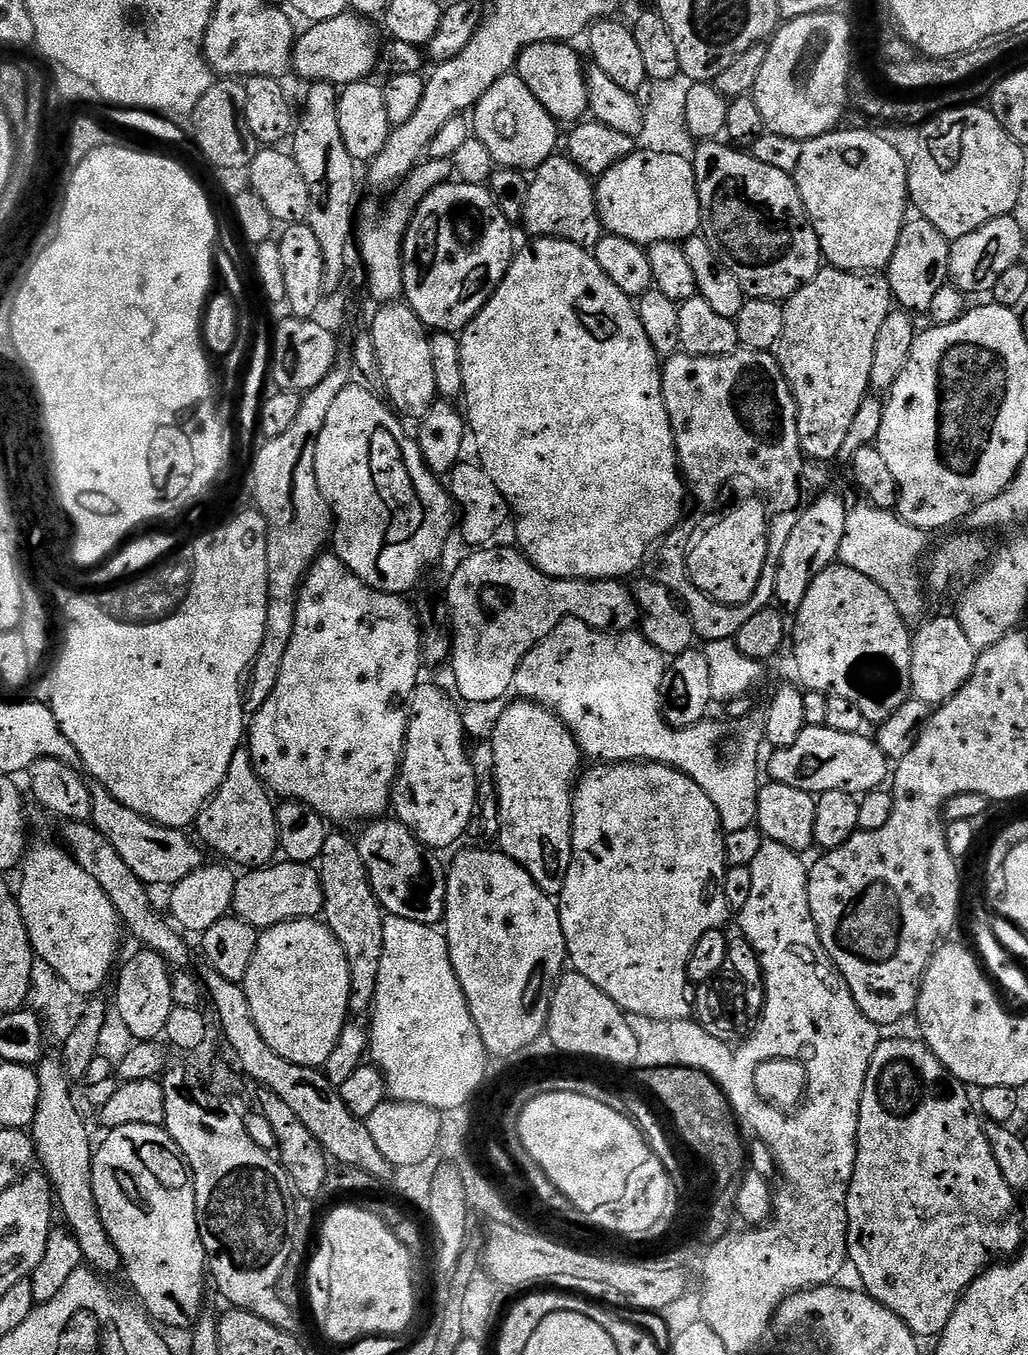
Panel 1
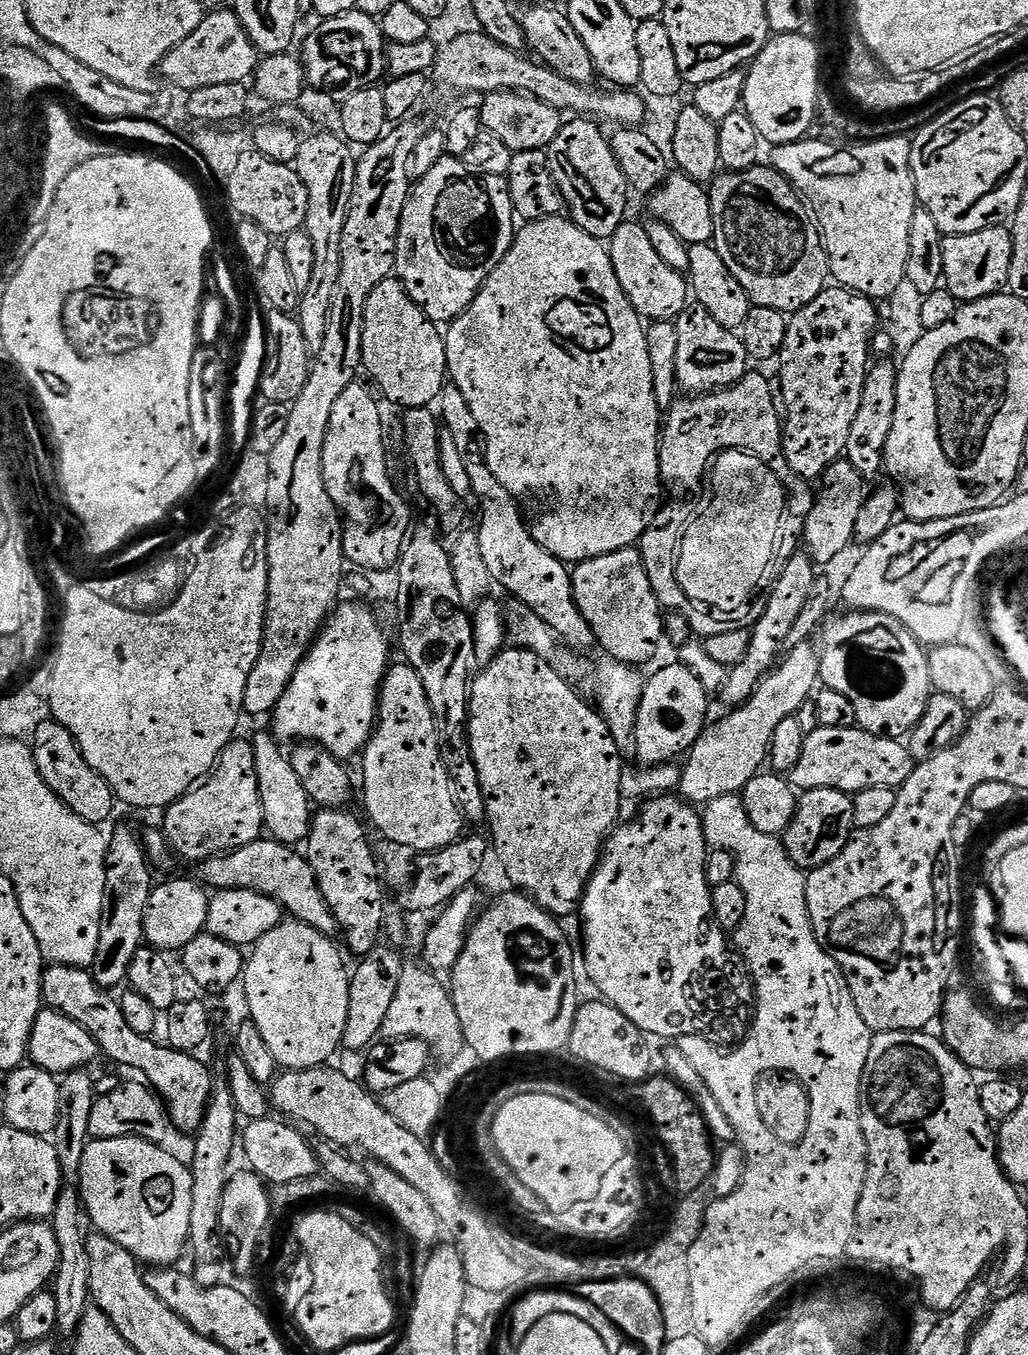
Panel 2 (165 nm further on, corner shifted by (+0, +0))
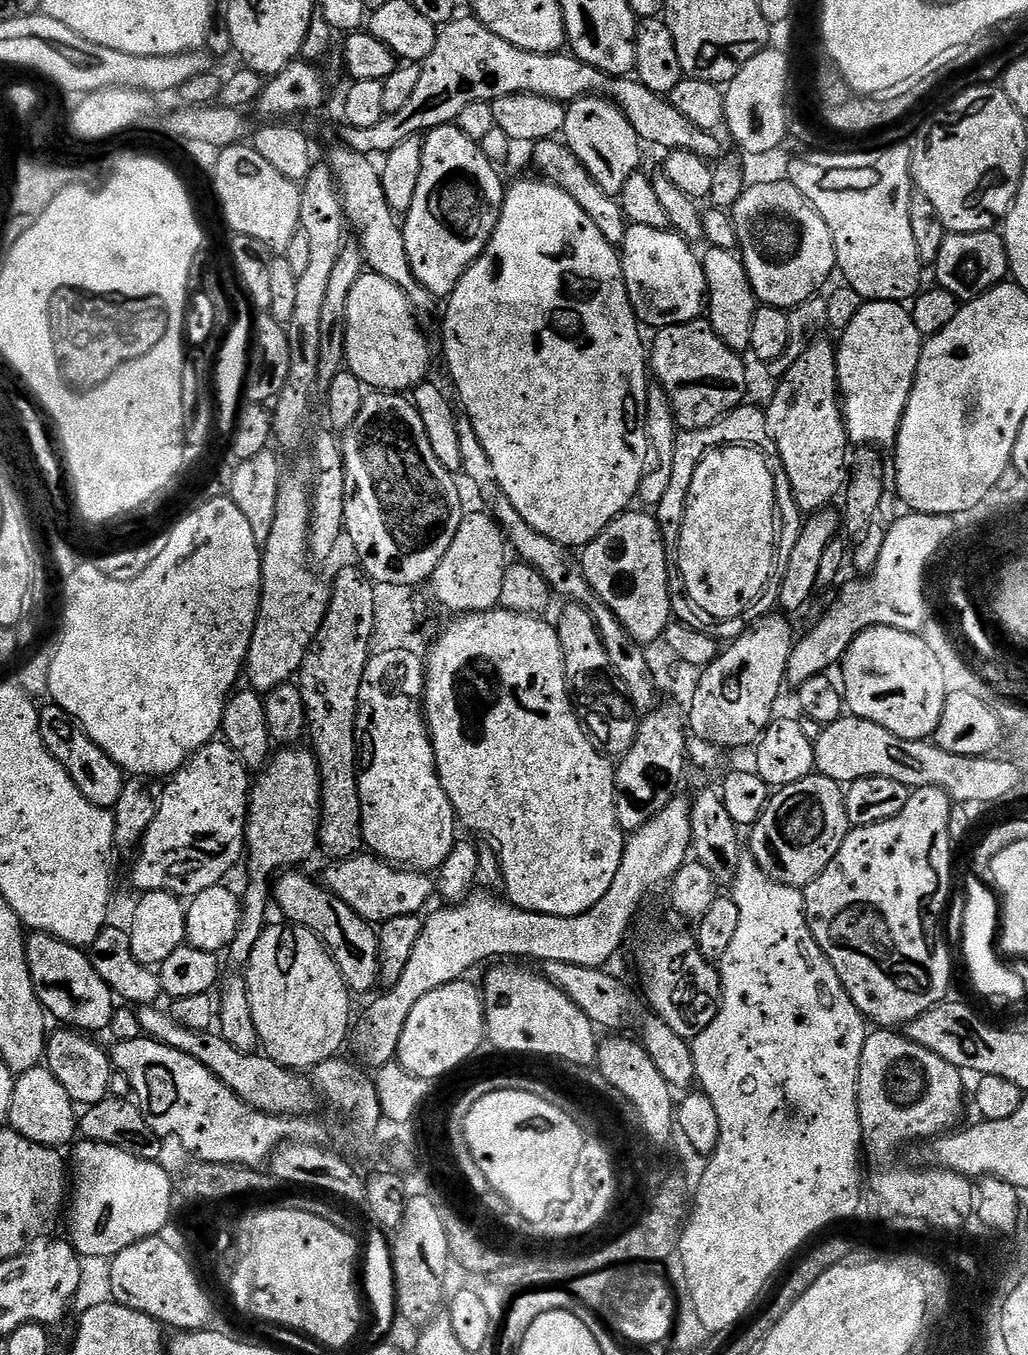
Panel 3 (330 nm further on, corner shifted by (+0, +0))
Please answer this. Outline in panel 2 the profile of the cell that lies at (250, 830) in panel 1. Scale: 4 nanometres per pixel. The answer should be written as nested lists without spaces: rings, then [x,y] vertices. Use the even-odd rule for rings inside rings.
[[[233,738],[224,747],[220,761],[203,782],[197,783],[182,798],[178,798],[163,813],[162,831],[171,847],[188,860],[203,862],[221,852],[261,839],[264,827],[262,794],[258,784],[258,770],[254,766],[251,739]]]

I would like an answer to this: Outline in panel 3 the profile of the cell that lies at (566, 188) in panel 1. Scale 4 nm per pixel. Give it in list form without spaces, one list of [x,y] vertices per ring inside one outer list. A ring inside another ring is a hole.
[[[584,96],[581,100],[574,100],[567,105],[568,113],[562,133],[563,143],[586,168],[590,178],[610,196],[619,197],[626,178],[634,174],[641,167],[640,148],[642,141],[640,135],[630,126],[621,110],[611,100],[603,96]]]

